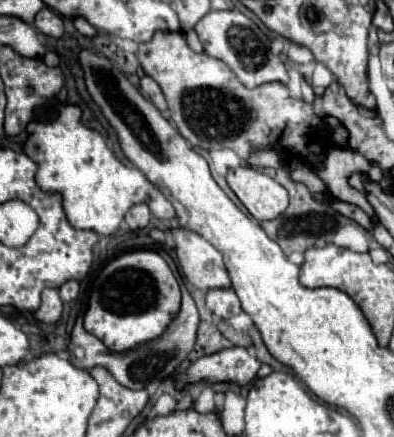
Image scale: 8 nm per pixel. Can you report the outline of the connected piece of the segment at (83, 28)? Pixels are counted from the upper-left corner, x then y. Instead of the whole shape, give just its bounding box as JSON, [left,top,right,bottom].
[72,16,98,38]

